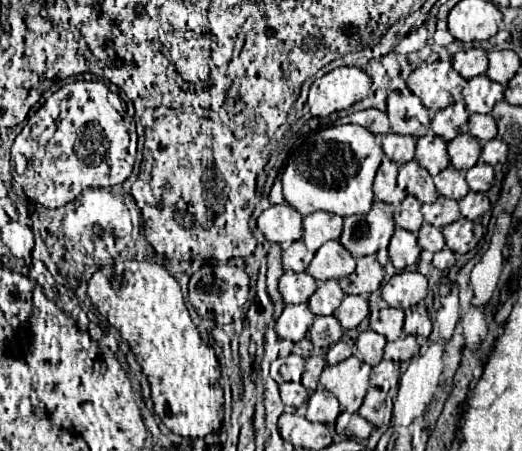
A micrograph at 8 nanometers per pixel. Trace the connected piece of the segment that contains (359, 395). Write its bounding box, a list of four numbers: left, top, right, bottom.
[321,355,371,413]

